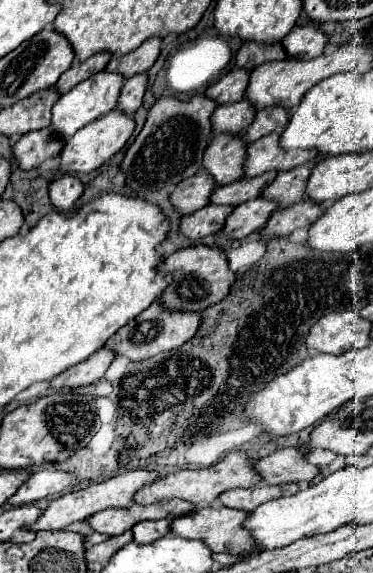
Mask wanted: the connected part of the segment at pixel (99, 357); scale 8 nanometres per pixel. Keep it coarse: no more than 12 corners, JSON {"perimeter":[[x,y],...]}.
{"perimeter":[[99,349],[93,357],[53,377],[49,385],[75,389],[105,375],[115,355]]}

